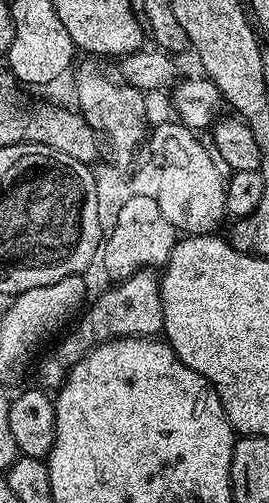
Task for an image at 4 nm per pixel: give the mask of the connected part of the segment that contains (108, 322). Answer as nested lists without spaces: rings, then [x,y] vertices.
[[[151,269],[139,270],[129,278],[117,281],[113,290],[108,290],[92,307],[89,305],[79,319],[77,330],[69,329],[68,338],[64,338],[56,346],[56,351],[40,366],[39,385],[44,388],[63,386],[68,371],[77,359],[93,346],[114,338],[138,338],[141,336],[156,336],[164,329],[162,302],[160,300],[160,278]]]

